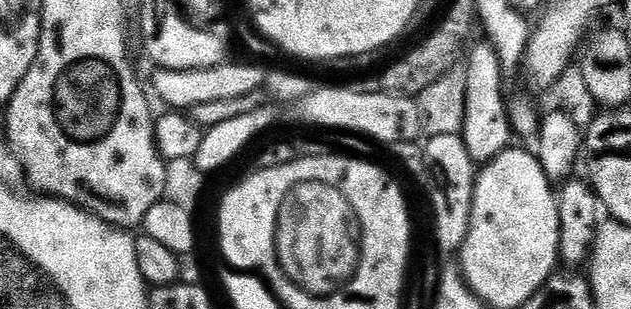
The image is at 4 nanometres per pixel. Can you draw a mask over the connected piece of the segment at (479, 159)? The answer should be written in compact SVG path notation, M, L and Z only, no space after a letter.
M488 40L474 41L464 64L467 68L466 110L460 135L467 144L467 152L475 164L495 160L503 151L510 149L514 141L513 125L509 119L509 104L505 94L507 76L501 71L497 49Z

